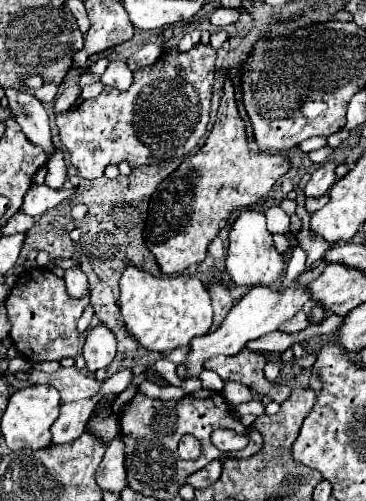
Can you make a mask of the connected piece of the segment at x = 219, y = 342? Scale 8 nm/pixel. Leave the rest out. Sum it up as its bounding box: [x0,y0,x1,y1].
[188,278,310,376]

